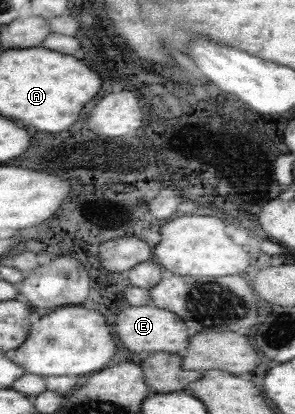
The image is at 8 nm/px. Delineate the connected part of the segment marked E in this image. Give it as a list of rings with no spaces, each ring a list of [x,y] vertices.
[[[150,305],[129,306],[113,316],[116,324],[117,336],[131,352],[171,352],[171,354],[187,354],[187,344],[191,330],[187,328],[185,320],[181,320],[177,313],[169,309],[157,308]]]

